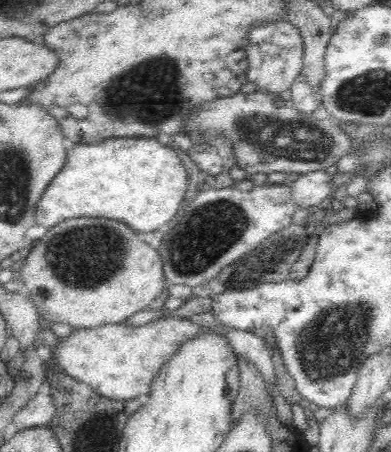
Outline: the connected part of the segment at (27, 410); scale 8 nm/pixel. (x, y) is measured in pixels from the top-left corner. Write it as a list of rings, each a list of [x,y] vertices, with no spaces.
[[[41,390],[14,415],[14,427],[17,431],[22,431],[40,427],[40,424],[46,424],[46,422],[49,426],[55,412],[56,405],[53,395],[48,396],[48,392]]]

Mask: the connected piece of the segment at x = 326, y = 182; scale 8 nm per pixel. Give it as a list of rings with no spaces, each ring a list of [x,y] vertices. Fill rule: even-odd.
[[[314,170],[302,173],[297,180],[289,182],[292,198],[299,208],[316,206],[332,194],[334,177],[327,170]]]

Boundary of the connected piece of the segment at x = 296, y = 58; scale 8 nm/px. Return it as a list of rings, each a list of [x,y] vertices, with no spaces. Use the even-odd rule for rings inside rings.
[[[286,18],[258,22],[248,28],[248,40],[244,44],[246,55],[246,72],[244,77],[248,83],[254,83],[257,90],[277,95],[292,87],[293,80],[303,67],[304,41],[296,27]]]

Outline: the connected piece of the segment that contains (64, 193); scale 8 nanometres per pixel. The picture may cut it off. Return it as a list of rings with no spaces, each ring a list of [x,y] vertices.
[[[111,138],[100,140],[98,144],[71,144],[67,148],[64,168],[52,177],[36,204],[35,222],[48,229],[68,218],[96,216],[122,220],[134,232],[152,232],[172,220],[187,197],[190,174],[176,152],[173,144],[160,144],[154,138]]]

